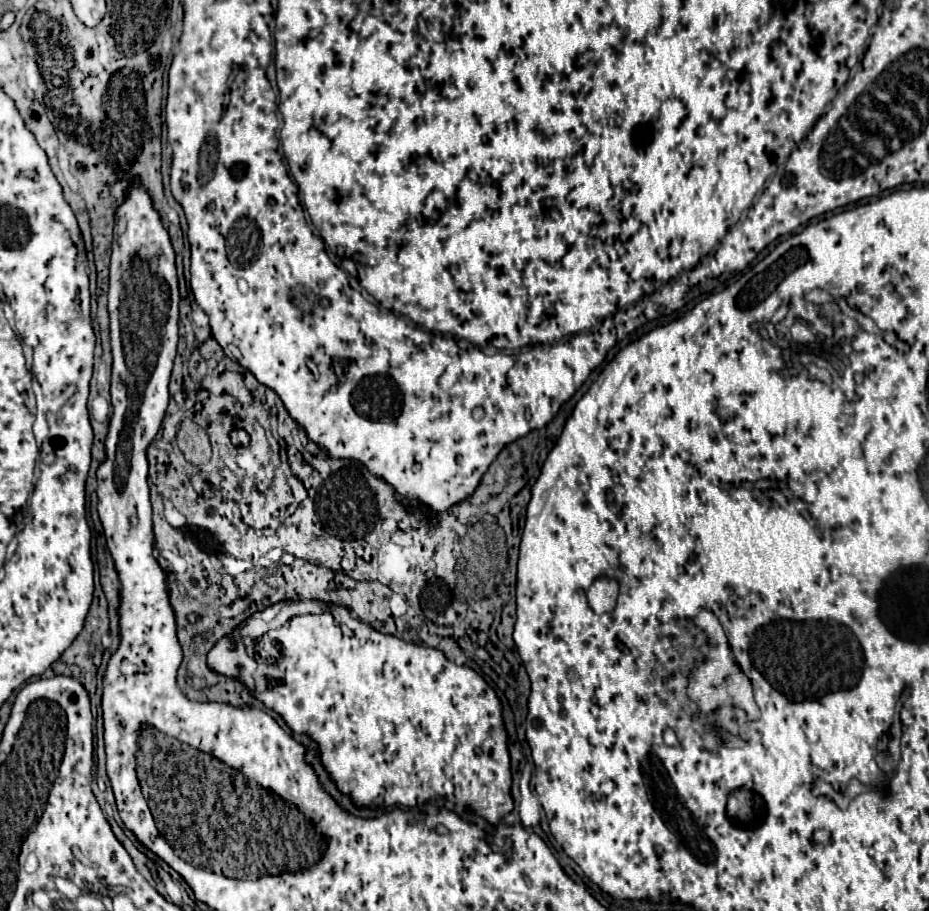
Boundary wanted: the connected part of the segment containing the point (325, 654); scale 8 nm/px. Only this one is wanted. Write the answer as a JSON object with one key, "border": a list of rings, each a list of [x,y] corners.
{"border":[[[329,605],[325,613],[321,615],[303,615],[303,617],[293,617],[287,625],[283,625],[277,631],[269,631],[265,637],[259,639],[259,653],[255,653],[255,659],[249,655],[249,651],[241,645],[239,637],[223,637],[217,641],[217,645],[209,653],[209,667],[221,675],[231,675],[241,679],[257,699],[265,703],[265,707],[273,709],[279,713],[285,723],[295,731],[295,733],[307,733],[311,735],[319,747],[321,747],[321,759],[325,769],[331,773],[333,781],[337,783],[339,791],[349,793],[359,805],[369,805],[369,807],[393,807],[393,805],[403,805],[403,807],[415,807],[425,803],[427,799],[433,797],[449,797],[455,805],[461,807],[471,807],[491,823],[499,823],[499,819],[513,809],[513,799],[509,795],[511,789],[511,769],[509,769],[509,751],[507,751],[507,733],[503,727],[501,719],[501,703],[495,695],[495,691],[485,683],[481,675],[477,675],[469,667],[459,667],[451,663],[439,649],[425,647],[425,645],[413,645],[405,643],[397,637],[377,633],[373,627],[365,625],[359,619],[353,619],[351,611],[345,607]]]}

